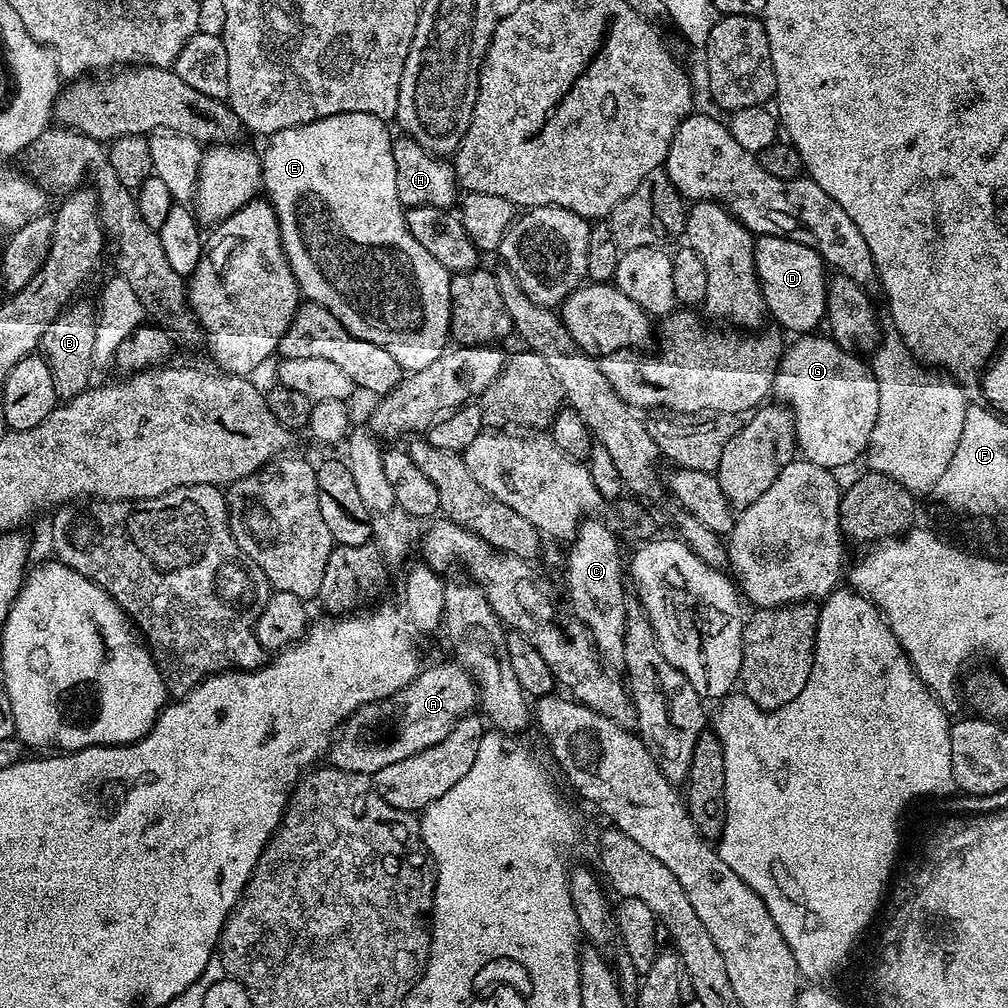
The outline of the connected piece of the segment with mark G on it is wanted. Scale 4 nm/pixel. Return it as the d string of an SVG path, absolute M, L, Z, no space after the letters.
M820 334L803 335L785 349L772 392L790 409L803 459L838 470L867 449L878 416L878 385L865 359L839 347L831 337L816 335Z

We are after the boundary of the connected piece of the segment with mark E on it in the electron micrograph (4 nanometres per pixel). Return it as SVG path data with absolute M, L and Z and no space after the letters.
M338 114L304 124L300 128L287 128L281 132L275 132L267 141L268 149L262 152L262 192L268 203L271 204L273 211L276 212L276 221L280 227L280 241L303 299L320 304L326 310L330 310L330 314L334 314L334 318L338 318L338 322L342 322L342 326L346 326L346 330L350 330L350 334L385 348L394 358L394 362L398 362L405 373L411 374L426 370L426 366L430 366L437 358L445 355L446 349L449 347L452 276L446 270L446 266L442 266L442 262L437 262L423 246L418 246L414 234L410 234L410 230L406 226L405 209L398 198L398 186L396 185L394 154L392 153L394 136L388 133L388 127L389 125L385 121L370 114Z

